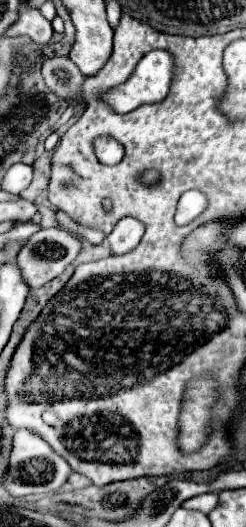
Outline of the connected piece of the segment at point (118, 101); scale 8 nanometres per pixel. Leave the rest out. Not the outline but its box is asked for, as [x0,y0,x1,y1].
[98,51,172,113]

